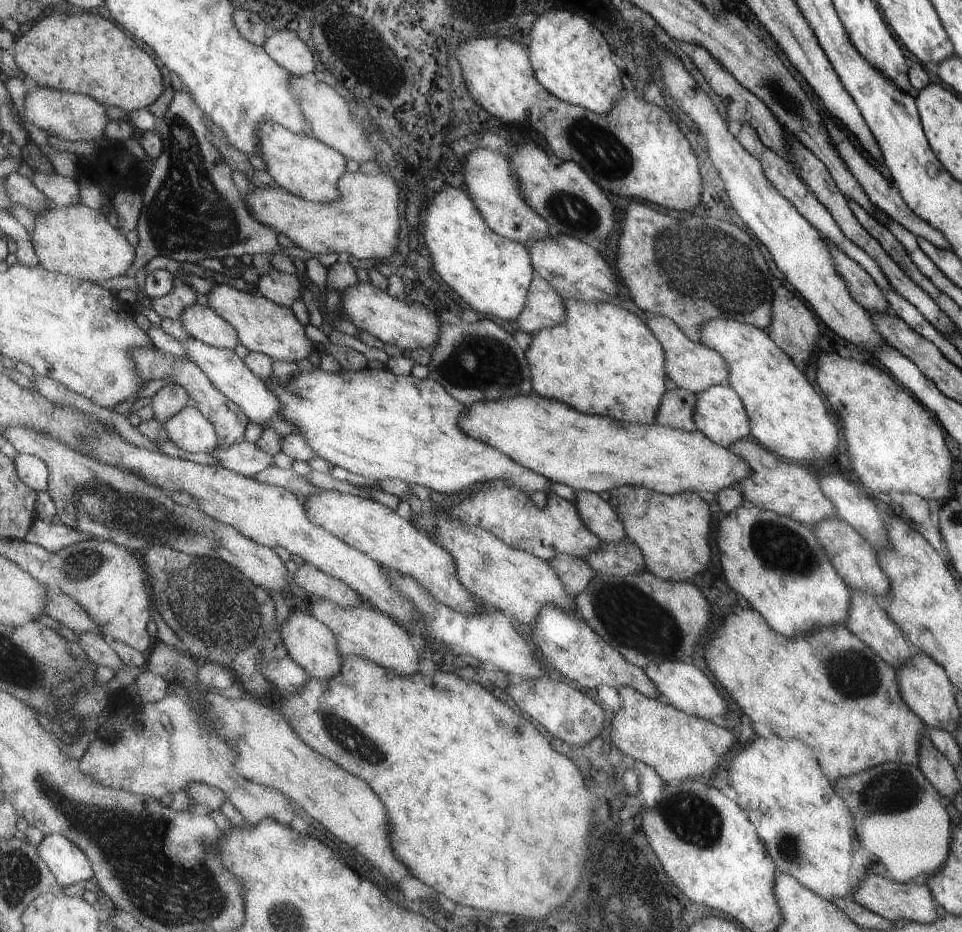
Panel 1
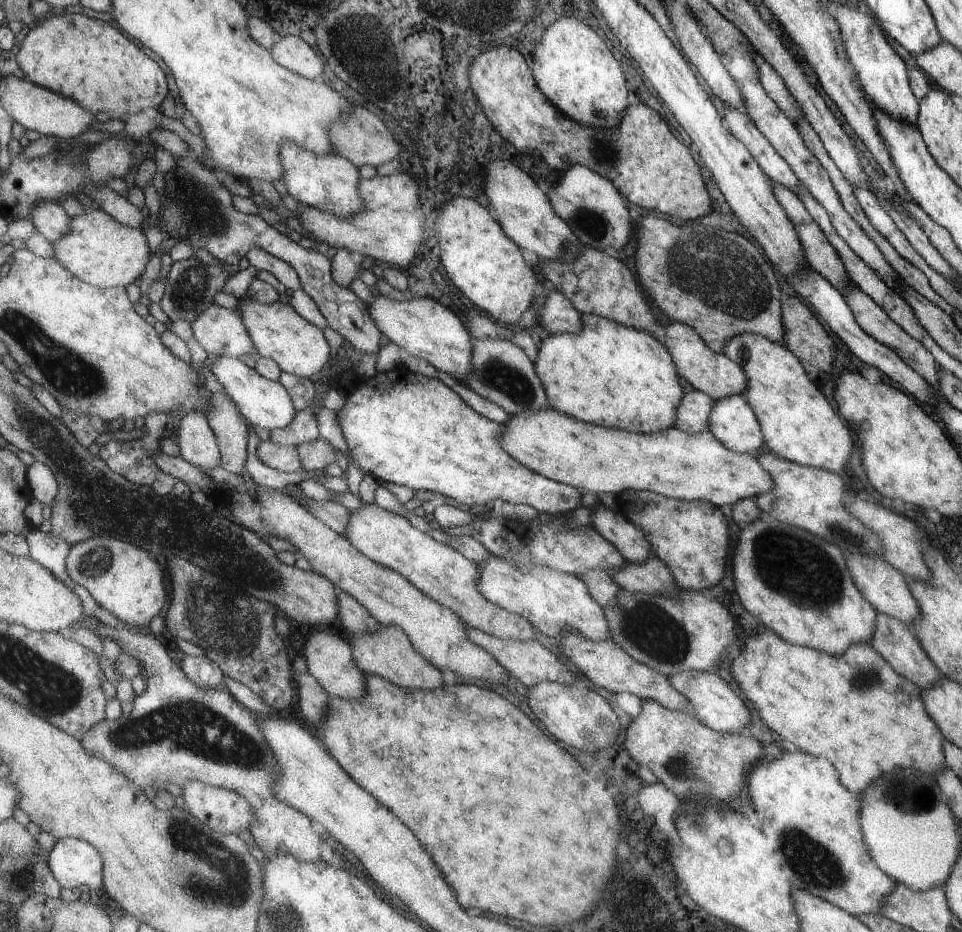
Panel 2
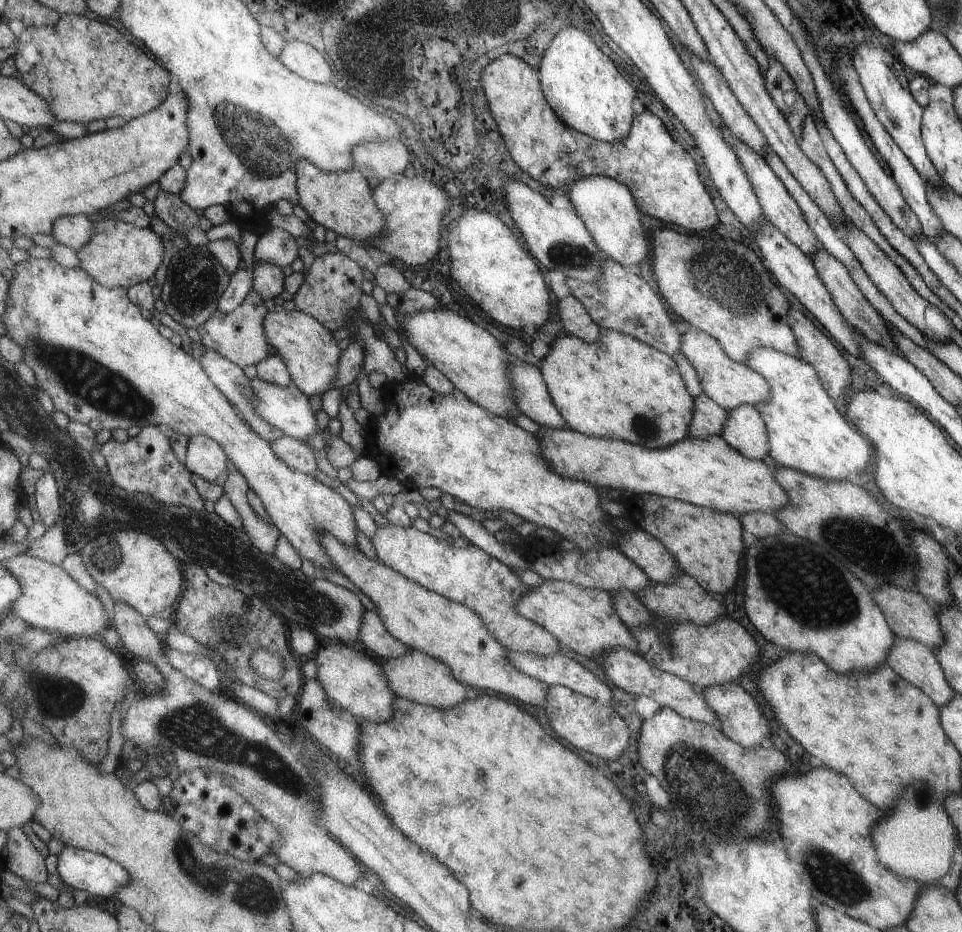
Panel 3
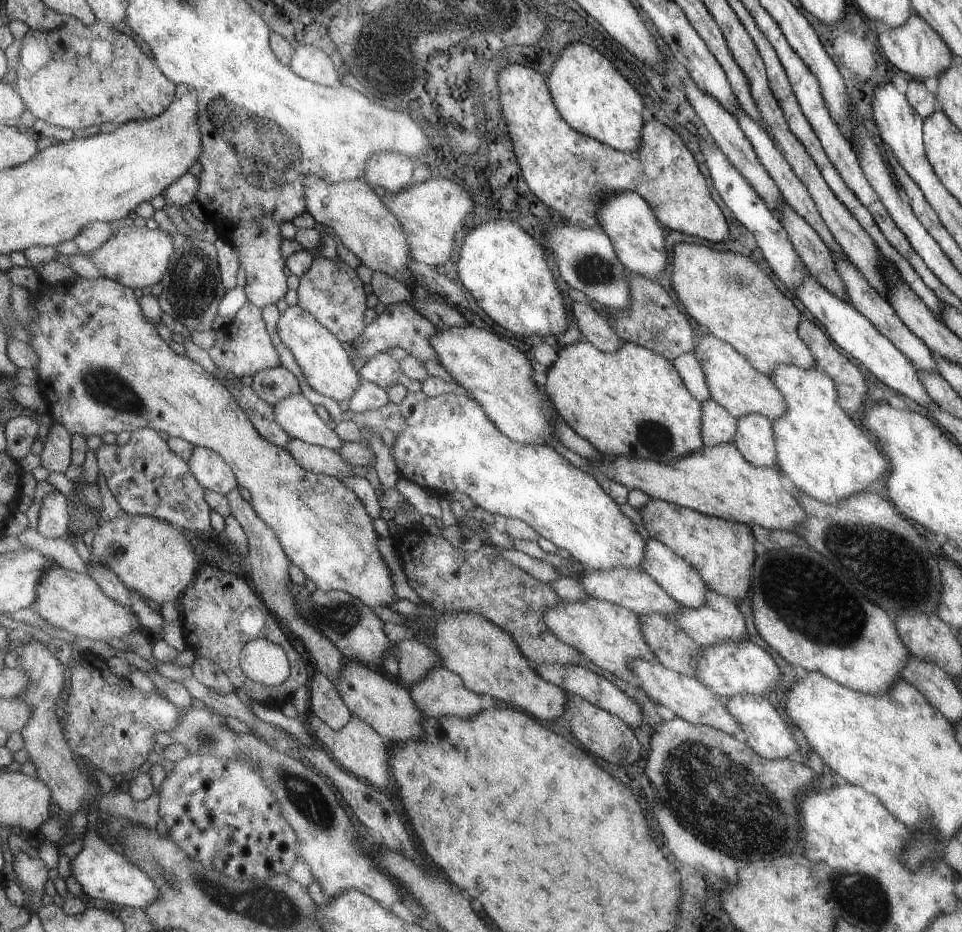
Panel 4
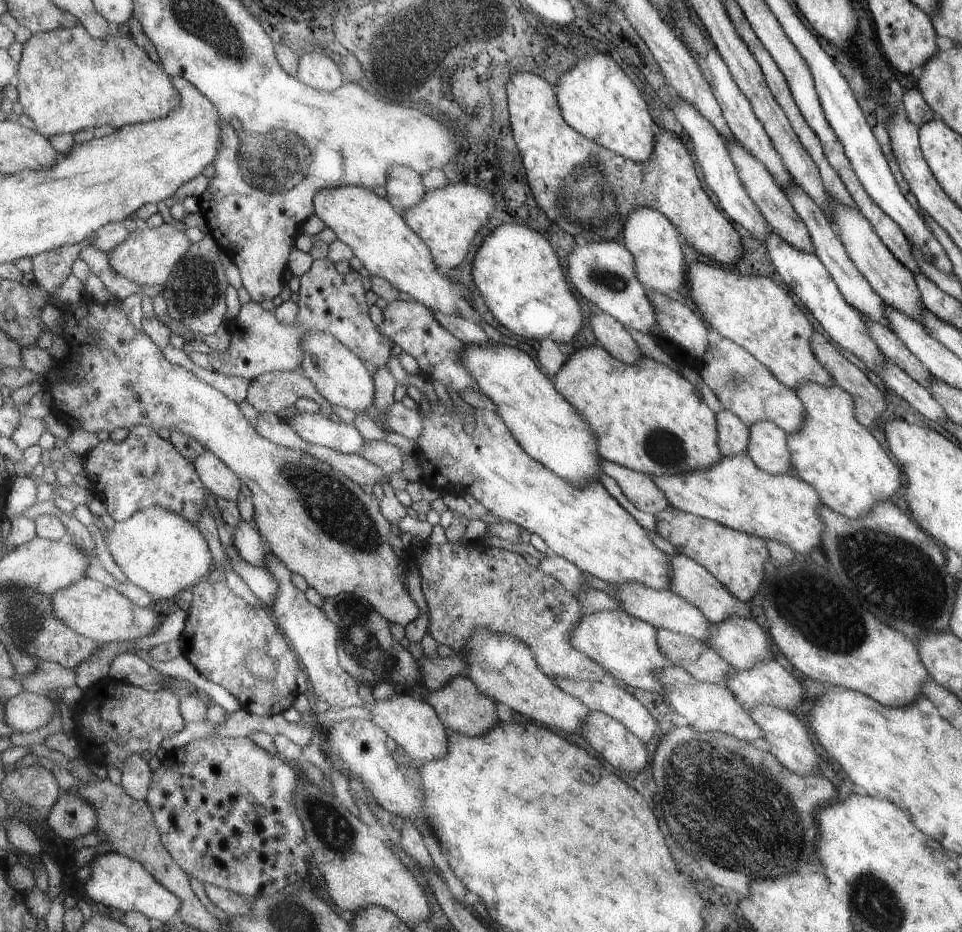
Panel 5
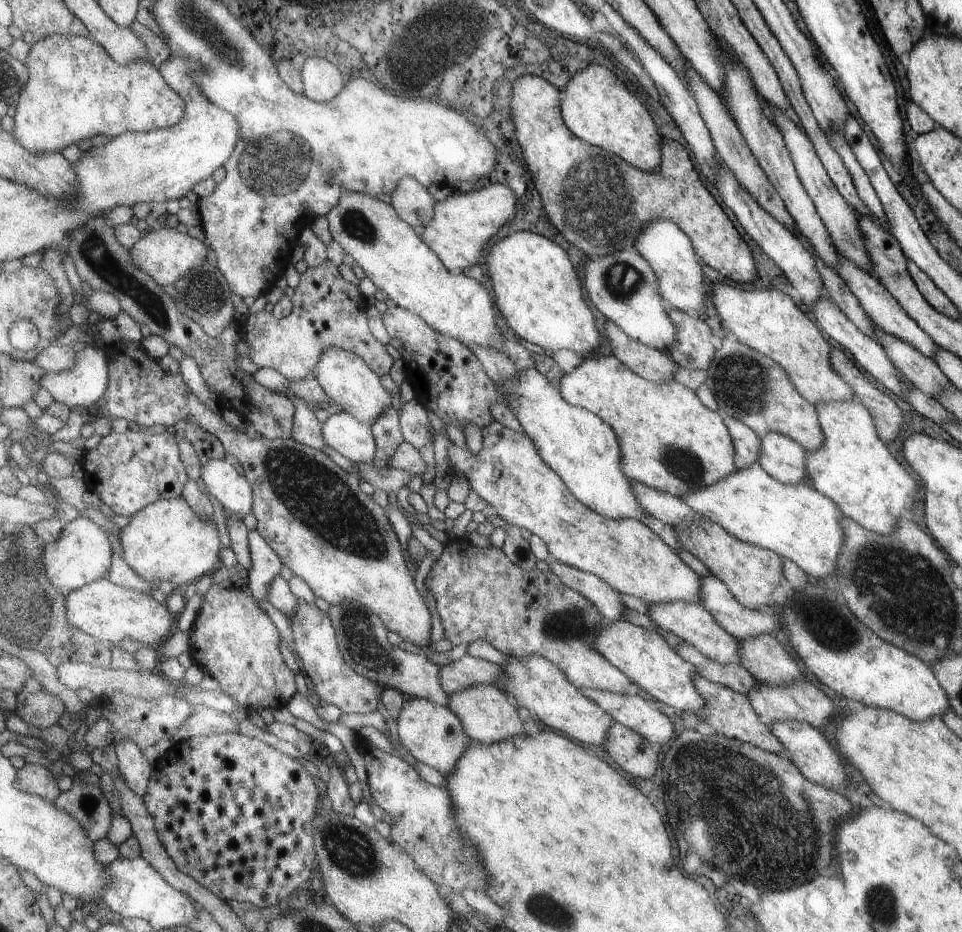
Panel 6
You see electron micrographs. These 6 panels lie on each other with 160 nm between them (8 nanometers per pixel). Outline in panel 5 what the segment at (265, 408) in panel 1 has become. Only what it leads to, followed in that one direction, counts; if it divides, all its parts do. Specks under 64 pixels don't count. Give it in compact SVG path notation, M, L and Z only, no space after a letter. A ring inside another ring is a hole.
M298 412L284 420L288 421L304 441L329 447L342 453L358 454L366 443L353 422L338 423L319 413Z

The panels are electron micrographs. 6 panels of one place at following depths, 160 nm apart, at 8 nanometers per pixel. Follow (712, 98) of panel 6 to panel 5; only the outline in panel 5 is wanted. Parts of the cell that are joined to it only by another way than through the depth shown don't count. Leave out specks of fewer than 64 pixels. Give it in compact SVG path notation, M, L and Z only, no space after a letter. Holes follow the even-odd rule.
M735 138L731 141L725 141L725 144L727 144L728 152L739 172L740 180L742 180L744 188L758 206L771 230L775 231L793 248L814 255L814 246L812 245L806 224L798 213L794 212L791 200L789 200L786 193L775 184L774 177L770 175L770 172L767 172L767 169L750 152L747 152L747 149L744 149Z

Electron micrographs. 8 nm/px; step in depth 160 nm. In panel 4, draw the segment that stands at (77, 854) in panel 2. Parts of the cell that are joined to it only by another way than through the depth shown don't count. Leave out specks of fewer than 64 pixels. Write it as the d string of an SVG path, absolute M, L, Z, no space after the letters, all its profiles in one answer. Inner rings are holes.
M95 828L87 832L83 846L72 860L70 872L81 883L86 894L124 907L141 907L143 910L159 898L160 892L155 881L143 869L104 841Z

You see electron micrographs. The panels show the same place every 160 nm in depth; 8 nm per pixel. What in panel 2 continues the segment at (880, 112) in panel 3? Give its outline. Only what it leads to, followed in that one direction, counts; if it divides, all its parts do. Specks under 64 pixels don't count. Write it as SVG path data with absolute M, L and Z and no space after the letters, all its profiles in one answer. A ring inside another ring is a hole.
M837 6L833 18L840 30L840 37L846 57L856 75L856 80L870 101L888 115L917 125L918 98L907 84L907 68L903 60L893 52L893 48L885 42L879 26L867 16L857 12L853 6Z

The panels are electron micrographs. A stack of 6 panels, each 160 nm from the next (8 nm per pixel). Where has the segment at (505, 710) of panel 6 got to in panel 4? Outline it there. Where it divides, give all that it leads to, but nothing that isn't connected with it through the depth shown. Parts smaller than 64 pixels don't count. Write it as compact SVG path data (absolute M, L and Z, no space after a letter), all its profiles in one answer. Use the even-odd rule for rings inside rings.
M443 664L409 688L425 717L456 716L464 719L481 710L481 698L463 684L458 674Z

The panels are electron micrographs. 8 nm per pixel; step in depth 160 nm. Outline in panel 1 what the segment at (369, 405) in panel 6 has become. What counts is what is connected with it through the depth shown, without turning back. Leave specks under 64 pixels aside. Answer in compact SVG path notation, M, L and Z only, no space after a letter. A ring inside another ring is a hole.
M215 282L207 298L208 305L237 329L240 344L249 351L268 354L274 360L295 363L307 358L311 348L316 350L316 345L305 334L305 325L297 320L295 312L289 307L281 306L261 295L248 294L228 283Z

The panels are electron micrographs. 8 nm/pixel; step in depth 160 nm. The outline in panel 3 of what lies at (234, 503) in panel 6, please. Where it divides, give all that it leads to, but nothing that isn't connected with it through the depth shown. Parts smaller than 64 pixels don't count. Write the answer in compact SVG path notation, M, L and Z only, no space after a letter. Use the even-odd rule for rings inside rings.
M195 435L190 438L185 464L192 473L224 485L229 478L228 459L226 450L210 436Z

